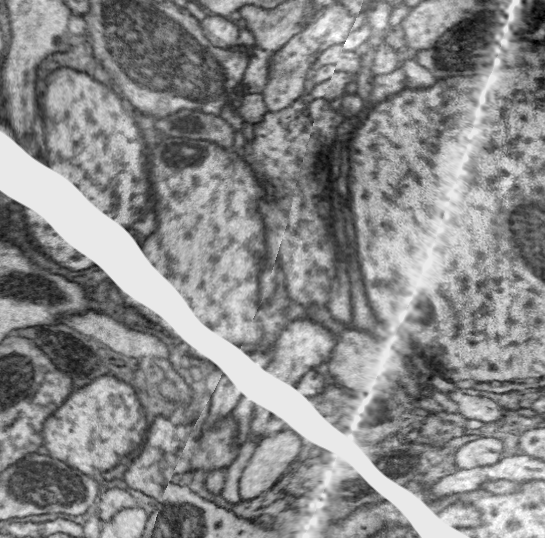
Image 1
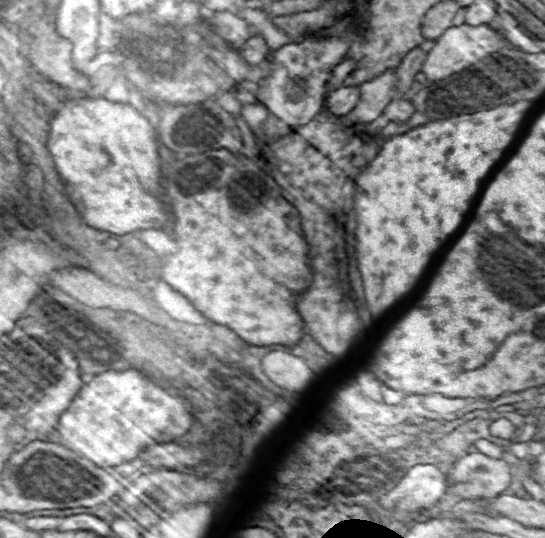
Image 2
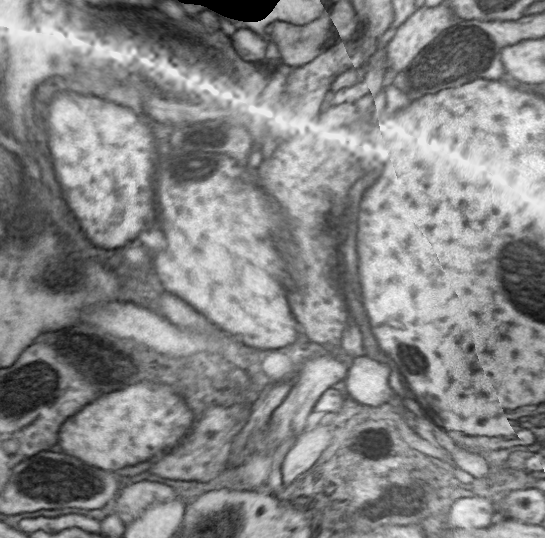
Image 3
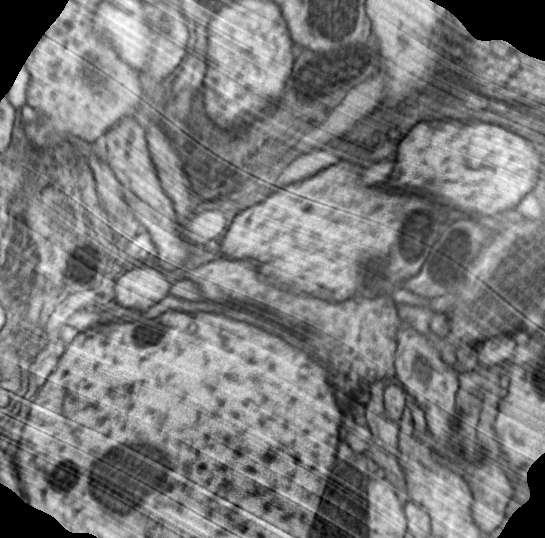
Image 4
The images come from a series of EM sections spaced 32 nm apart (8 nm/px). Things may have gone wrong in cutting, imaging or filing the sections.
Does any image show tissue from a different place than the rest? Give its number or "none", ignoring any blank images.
none

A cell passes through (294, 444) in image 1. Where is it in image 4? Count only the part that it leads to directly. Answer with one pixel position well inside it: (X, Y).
(108, 190)

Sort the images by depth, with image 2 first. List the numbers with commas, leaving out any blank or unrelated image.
2, 4, 3, 1

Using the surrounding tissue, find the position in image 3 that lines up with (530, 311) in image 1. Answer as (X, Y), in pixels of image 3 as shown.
(507, 342)

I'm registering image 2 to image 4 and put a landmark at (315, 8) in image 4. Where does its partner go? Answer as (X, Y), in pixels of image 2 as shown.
(41, 382)

